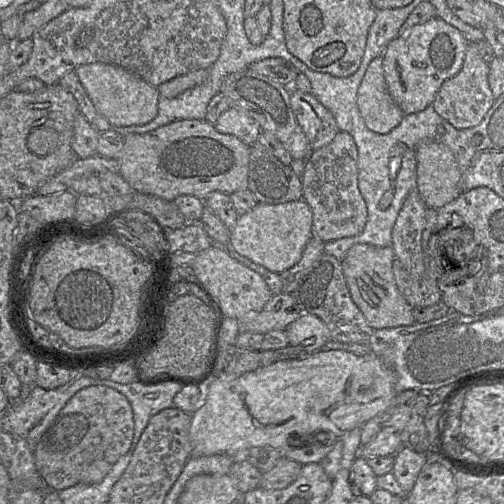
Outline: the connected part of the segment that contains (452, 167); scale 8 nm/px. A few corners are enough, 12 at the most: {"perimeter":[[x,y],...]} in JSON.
{"perimeter":[[446,145],[416,148],[416,188],[428,208],[461,193]]}

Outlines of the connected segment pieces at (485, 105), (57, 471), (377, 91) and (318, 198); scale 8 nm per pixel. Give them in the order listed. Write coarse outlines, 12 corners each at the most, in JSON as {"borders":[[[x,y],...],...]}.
{"borders":[[[468,42],[432,107],[456,129],[480,124],[495,98],[489,64]],[[77,391],[26,441],[48,490],[115,464],[134,433],[127,398]],[[382,57],[368,66],[357,106],[367,128],[389,133],[405,116],[389,94]],[[339,131],[301,177],[312,237],[359,234],[358,151]]]}

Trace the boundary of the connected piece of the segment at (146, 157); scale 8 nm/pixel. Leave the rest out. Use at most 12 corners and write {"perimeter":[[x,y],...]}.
{"perimeter":[[205,119],[124,135],[119,174],[174,201],[248,189],[250,146]]}

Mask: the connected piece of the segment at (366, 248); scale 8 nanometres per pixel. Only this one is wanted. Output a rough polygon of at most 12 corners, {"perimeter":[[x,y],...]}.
{"perimeter":[[354,244],[341,261],[373,330],[415,324],[391,246]]}

